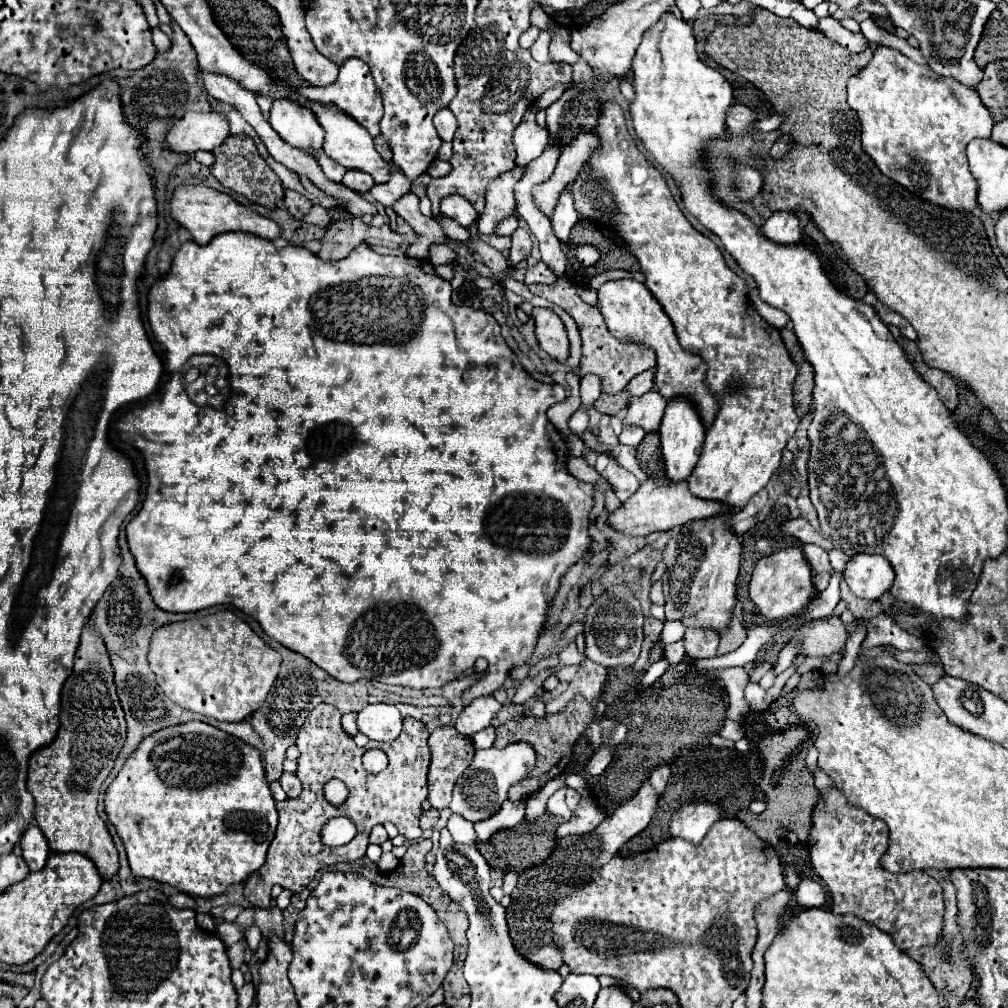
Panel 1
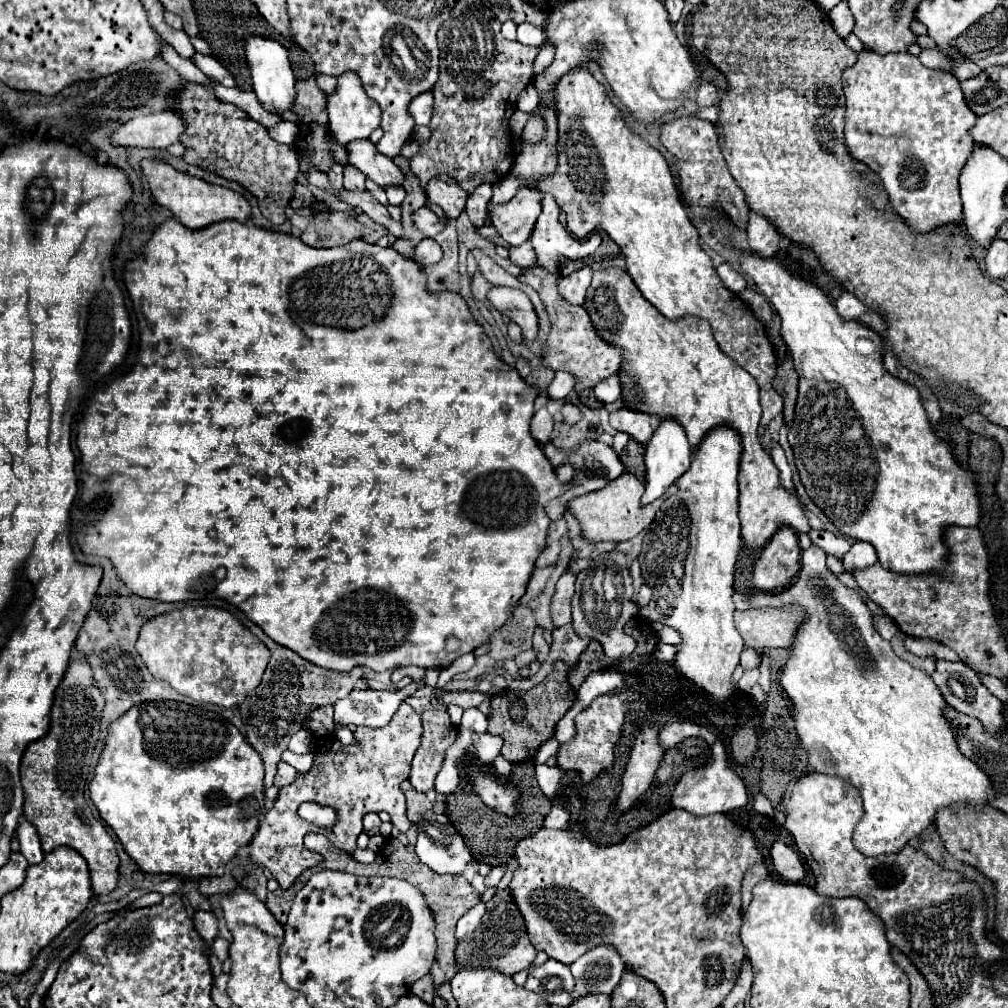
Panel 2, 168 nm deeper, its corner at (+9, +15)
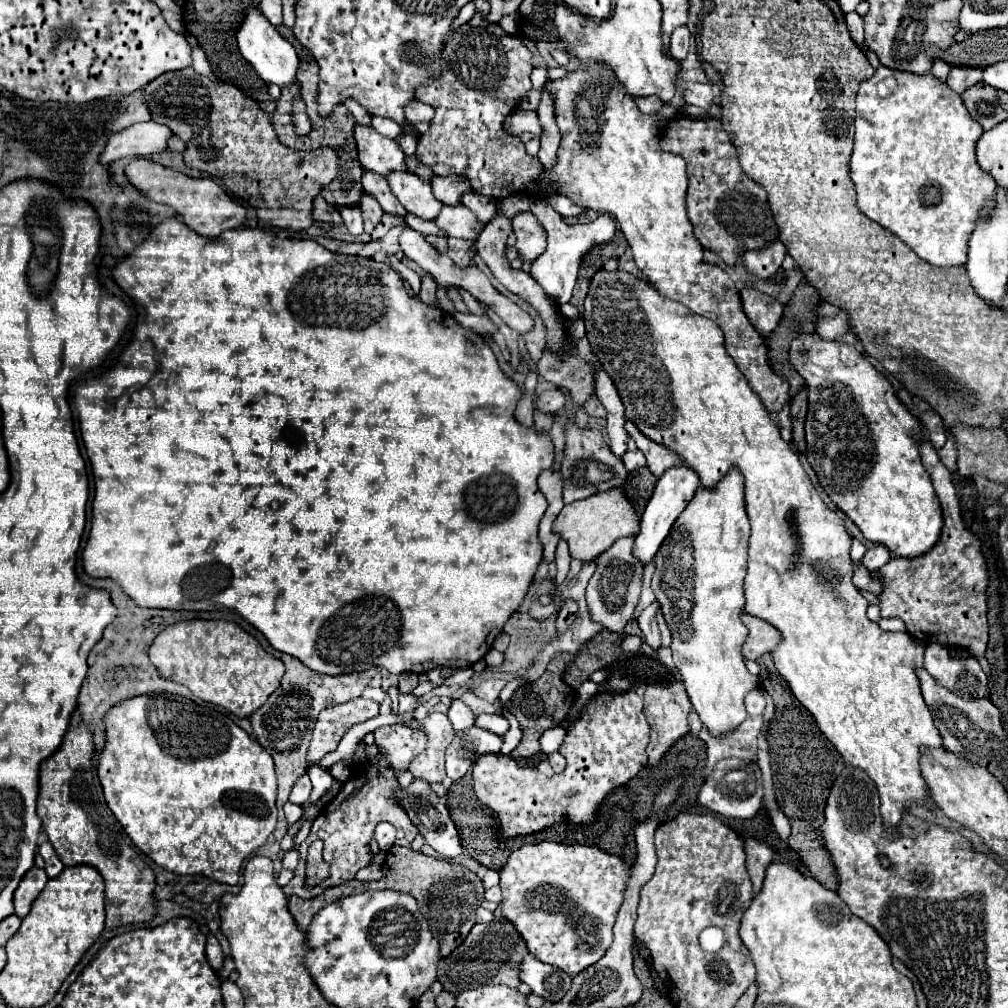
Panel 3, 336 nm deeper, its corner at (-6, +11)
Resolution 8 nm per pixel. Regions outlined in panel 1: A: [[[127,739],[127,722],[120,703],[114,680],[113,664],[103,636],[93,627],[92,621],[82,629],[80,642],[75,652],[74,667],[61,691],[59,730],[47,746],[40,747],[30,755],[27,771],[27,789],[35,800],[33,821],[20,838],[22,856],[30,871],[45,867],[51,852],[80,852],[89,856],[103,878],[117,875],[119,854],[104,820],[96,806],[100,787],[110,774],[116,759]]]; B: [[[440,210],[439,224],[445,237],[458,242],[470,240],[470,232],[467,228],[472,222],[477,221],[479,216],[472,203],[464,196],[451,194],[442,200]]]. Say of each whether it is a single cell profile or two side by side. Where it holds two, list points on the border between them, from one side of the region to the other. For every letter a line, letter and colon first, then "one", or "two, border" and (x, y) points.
A: two, border (34, 820), (44, 836), (51, 851)
B: two, border (441, 214), (447, 215), (466, 228)

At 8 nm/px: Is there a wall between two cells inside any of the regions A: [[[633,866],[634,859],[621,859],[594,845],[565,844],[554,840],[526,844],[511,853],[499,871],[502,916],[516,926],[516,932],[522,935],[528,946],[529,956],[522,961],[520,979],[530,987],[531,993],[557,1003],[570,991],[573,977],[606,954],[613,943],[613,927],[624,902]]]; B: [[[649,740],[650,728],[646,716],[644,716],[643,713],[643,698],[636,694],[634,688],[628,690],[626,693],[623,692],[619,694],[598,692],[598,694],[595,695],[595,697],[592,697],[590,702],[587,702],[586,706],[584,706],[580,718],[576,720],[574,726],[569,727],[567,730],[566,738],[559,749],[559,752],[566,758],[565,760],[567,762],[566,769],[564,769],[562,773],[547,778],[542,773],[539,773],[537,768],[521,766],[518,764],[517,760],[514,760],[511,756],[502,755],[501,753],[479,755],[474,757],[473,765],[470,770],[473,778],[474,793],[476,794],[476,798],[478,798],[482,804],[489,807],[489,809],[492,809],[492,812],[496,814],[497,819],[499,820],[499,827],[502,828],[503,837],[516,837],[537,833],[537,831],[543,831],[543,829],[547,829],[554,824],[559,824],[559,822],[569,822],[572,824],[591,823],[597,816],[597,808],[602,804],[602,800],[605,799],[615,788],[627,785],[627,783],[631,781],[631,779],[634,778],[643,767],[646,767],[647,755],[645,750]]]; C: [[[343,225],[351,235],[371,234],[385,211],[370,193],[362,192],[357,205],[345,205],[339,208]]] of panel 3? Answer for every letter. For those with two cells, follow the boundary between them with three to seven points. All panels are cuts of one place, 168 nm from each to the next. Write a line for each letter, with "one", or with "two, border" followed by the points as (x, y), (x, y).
A: two, border (529, 954), (531, 953), (544, 962), (554, 964), (572, 978)
B: one
C: two, border (359, 204), (362, 218), (364, 231)

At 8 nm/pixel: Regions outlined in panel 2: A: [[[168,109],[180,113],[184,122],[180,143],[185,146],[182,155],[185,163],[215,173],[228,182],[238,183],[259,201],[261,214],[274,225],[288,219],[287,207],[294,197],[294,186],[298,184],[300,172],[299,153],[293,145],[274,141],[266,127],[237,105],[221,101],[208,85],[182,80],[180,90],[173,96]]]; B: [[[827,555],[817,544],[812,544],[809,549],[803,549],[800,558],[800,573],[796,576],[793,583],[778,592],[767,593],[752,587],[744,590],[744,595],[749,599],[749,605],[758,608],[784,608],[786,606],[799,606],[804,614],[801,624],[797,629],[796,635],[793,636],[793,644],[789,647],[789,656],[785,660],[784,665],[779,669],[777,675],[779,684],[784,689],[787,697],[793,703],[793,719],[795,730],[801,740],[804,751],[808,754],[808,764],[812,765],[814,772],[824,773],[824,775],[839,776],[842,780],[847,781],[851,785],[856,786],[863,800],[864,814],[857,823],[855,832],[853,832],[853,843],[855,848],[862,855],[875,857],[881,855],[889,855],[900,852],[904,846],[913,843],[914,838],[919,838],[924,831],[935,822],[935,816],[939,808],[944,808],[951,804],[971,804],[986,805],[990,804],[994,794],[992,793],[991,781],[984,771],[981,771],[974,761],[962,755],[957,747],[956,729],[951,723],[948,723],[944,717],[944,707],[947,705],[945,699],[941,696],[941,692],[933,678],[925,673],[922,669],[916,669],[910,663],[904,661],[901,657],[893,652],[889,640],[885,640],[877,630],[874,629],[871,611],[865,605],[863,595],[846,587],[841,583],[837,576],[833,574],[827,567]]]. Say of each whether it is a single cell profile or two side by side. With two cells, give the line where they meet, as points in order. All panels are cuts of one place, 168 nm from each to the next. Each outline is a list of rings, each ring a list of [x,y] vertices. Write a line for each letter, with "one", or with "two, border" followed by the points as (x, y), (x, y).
A: one
B: one

